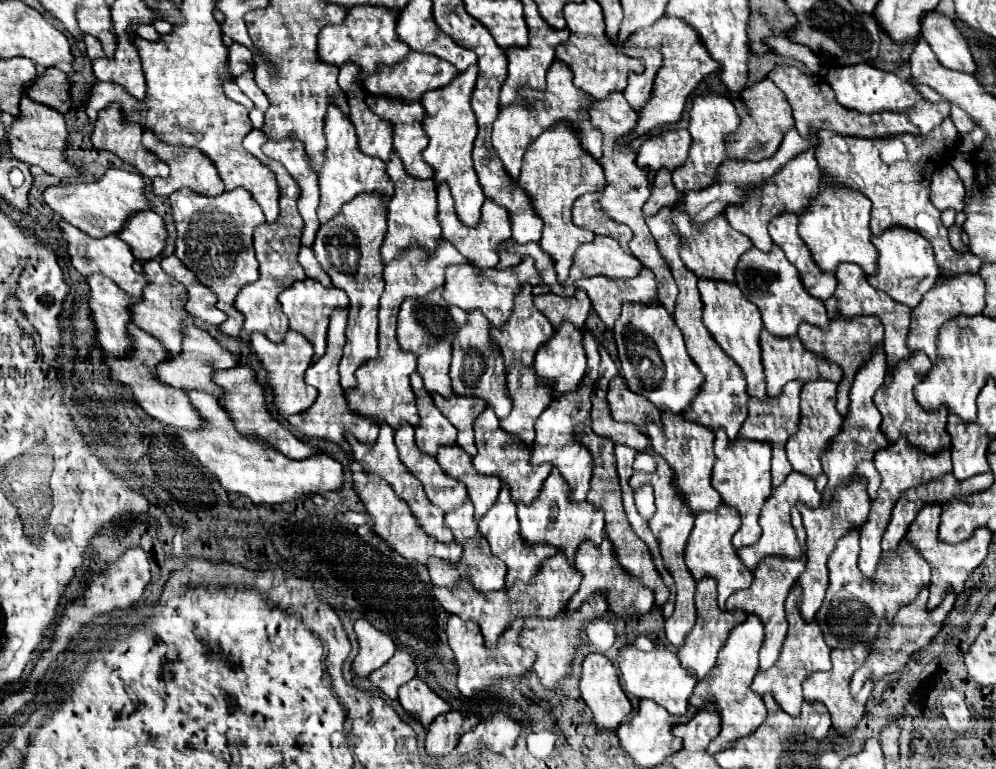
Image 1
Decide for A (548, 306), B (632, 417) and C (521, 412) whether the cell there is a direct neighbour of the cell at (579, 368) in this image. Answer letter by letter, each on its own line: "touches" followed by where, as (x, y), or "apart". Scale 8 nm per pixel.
A: touches (571, 322)
B: apart
C: touches (536, 374)

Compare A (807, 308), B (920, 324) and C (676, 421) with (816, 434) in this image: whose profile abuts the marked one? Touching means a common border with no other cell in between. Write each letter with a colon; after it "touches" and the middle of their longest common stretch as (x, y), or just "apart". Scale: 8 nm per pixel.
A: apart
B: apart
C: apart

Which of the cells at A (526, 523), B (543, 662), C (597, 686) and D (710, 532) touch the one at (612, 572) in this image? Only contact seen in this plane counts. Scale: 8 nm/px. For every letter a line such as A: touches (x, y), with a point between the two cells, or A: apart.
A: touches (589, 540)
B: touches (587, 597)
C: apart
D: apart

